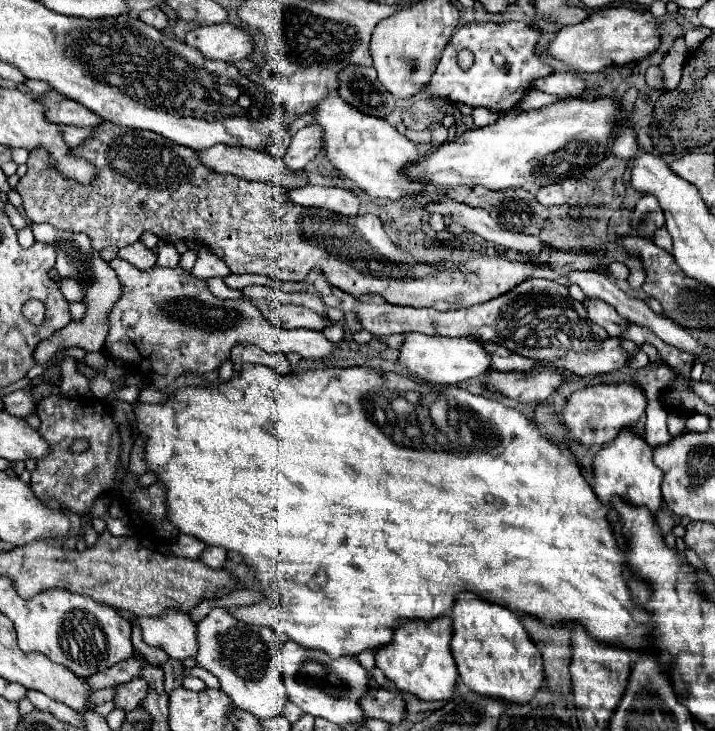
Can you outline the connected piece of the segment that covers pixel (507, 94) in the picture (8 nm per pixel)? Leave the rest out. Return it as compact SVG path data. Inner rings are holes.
M471 22L461 26L447 44L437 72L431 78L431 84L425 86L425 92L431 96L441 96L449 102L463 102L469 106L483 106L491 112L509 112L519 106L525 92L531 88L531 84L539 78L545 78L553 74L553 68L537 58L537 42L539 42L541 30L533 24L525 22L505 22L505 24L493 24L493 22ZM459 50L471 50L475 54L475 64L469 70L461 70L457 66L457 52ZM501 54L505 58L503 66L497 66L493 62L493 56Z

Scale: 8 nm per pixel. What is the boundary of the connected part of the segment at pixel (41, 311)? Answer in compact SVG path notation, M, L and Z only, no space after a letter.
M39 300L27 302L25 308L23 308L23 312L25 312L25 318L29 322L33 322L33 324L41 324L41 320L45 318L45 306Z

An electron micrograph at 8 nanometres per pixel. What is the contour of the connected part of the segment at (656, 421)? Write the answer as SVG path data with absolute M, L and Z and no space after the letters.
M657 404L647 406L647 428L645 428L645 440L651 447L667 444L669 440L673 440L673 436L667 430L665 418L667 412L663 408L657 408Z

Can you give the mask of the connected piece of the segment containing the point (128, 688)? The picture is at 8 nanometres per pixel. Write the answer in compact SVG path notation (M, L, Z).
M135 678L127 684L119 684L117 696L113 700L115 700L117 708L125 708L127 712L131 712L149 694L149 690L151 690L151 684L147 684L143 678Z

